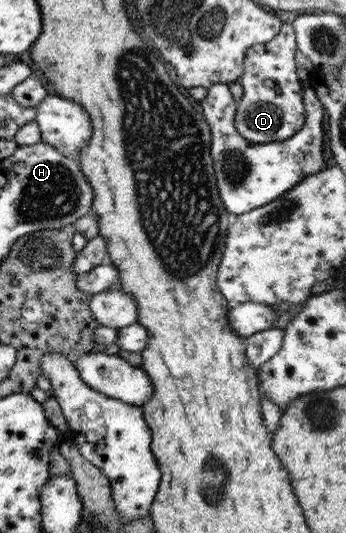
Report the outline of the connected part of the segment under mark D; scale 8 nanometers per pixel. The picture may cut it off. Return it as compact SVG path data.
M283 24L285 32L280 32L269 42L250 46L245 55L244 71L238 80L243 87L243 96L236 101L234 124L239 135L251 142L265 144L287 140L304 126L303 93L307 84L297 76L296 36L287 28L289 26Z

